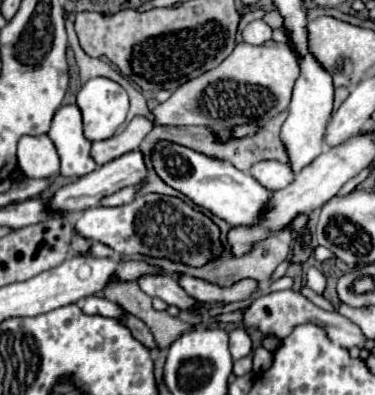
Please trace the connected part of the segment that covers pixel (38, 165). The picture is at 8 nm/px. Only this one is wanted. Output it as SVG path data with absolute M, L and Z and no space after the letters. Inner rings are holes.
M48 135L22 137L18 141L18 167L28 177L52 177L60 171L58 153Z

